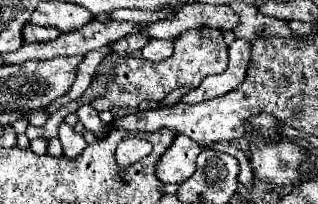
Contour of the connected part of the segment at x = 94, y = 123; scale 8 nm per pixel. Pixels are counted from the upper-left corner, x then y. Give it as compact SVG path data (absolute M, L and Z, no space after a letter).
M82 105L82 107L78 107L76 115L78 115L78 119L82 121L82 125L84 125L94 137L102 139L102 137L108 133L108 123L104 123L104 121L98 117L98 111L96 111L94 107Z

